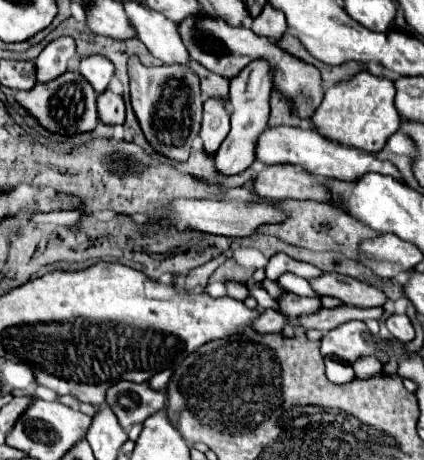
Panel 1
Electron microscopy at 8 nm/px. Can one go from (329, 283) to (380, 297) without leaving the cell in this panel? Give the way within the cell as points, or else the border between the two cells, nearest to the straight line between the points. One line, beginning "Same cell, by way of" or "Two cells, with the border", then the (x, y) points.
Same cell, by way of (355, 298)

